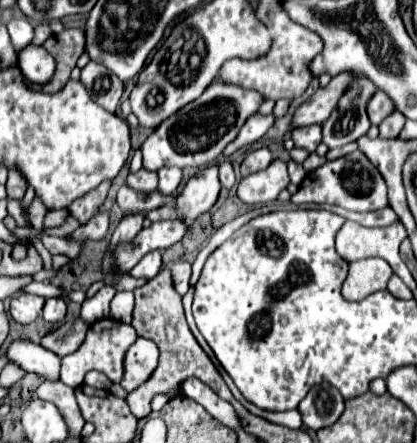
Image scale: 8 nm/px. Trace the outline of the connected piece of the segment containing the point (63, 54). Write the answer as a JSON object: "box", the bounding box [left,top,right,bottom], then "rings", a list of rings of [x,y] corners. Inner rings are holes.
{"box":[31,30,85,92],"rings":[[[65,30],[61,34],[55,34],[49,42],[49,54],[55,56],[55,74],[47,86],[31,86],[31,90],[39,92],[57,92],[65,86],[65,82],[71,76],[71,70],[77,64],[77,58],[85,52],[85,34],[81,30]]]}

